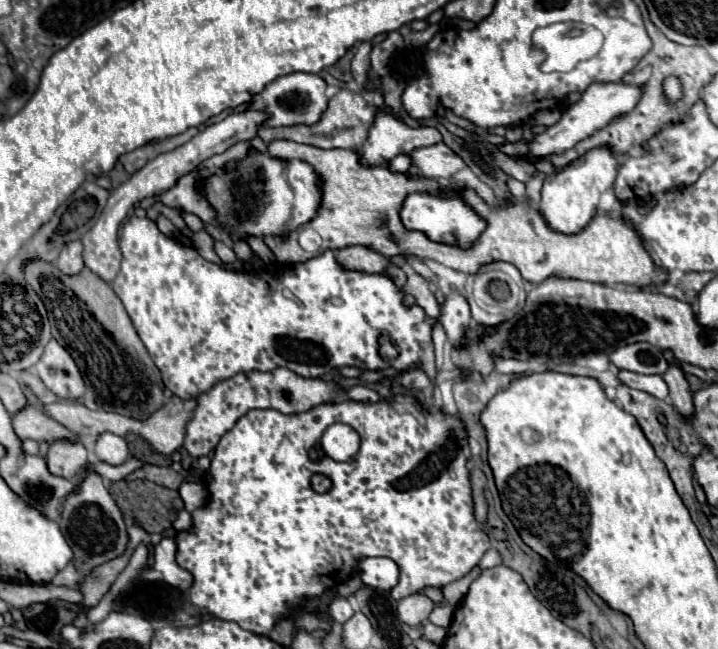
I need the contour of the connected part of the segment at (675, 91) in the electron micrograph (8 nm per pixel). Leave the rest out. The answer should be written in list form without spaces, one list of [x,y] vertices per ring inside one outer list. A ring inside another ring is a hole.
[[[667,78],[665,80],[665,96],[669,98],[669,100],[677,100],[677,98],[681,98],[681,84],[679,84],[679,80],[677,78]]]

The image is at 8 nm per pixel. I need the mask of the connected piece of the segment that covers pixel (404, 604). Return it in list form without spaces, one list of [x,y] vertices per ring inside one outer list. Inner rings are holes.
[[[415,592],[415,594],[399,600],[399,620],[409,626],[419,626],[423,622],[423,618],[425,620],[429,618],[433,606],[435,604],[425,594]]]

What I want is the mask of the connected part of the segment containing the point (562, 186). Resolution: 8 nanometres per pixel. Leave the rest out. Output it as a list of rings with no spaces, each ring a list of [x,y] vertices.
[[[595,146],[587,150],[583,156],[579,156],[577,160],[573,160],[569,166],[559,168],[545,178],[539,210],[543,212],[551,228],[563,234],[575,234],[581,228],[585,228],[587,222],[593,218],[599,196],[611,188],[615,176],[617,176],[617,158],[613,150],[607,146]]]

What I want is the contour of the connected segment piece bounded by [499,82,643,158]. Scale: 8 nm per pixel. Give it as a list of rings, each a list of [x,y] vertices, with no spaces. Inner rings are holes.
[[[593,82],[583,92],[581,100],[575,102],[567,112],[563,112],[561,120],[553,126],[549,126],[545,132],[537,134],[533,142],[515,142],[515,144],[501,144],[499,150],[507,156],[525,156],[525,158],[537,158],[537,156],[551,156],[561,154],[569,148],[573,148],[579,140],[591,136],[593,132],[605,128],[609,122],[613,122],[619,116],[625,116],[635,108],[635,104],[641,100],[643,90],[639,86],[631,86],[625,82]]]

